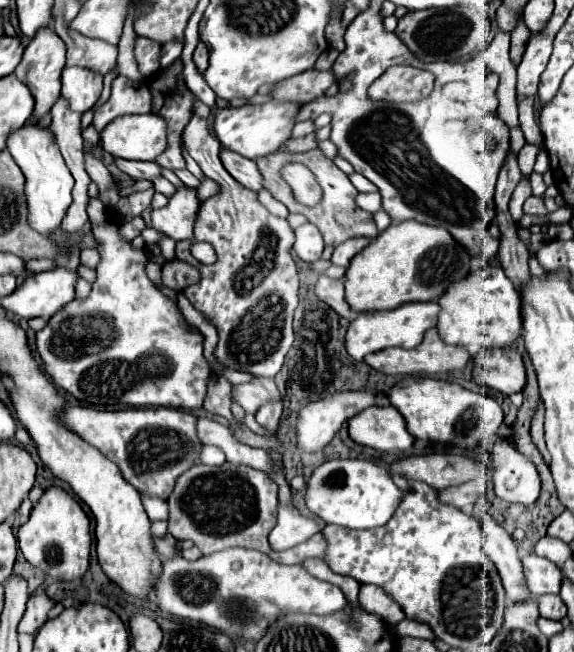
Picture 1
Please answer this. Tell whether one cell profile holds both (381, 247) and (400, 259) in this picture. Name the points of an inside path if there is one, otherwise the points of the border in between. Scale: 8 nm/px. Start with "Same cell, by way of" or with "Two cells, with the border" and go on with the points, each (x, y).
Same cell, by way of (388, 258)

